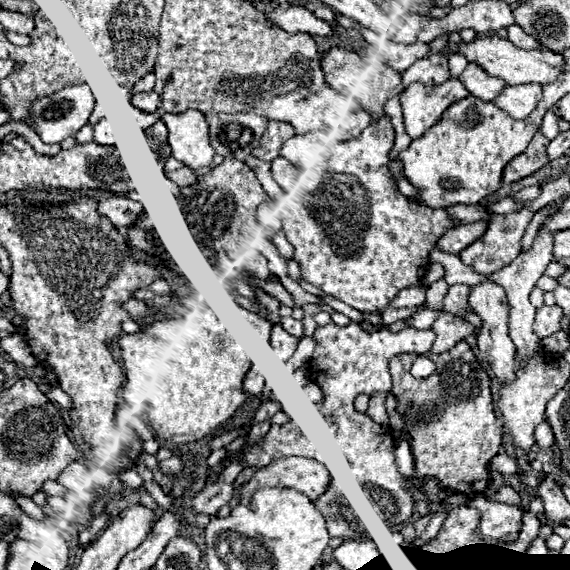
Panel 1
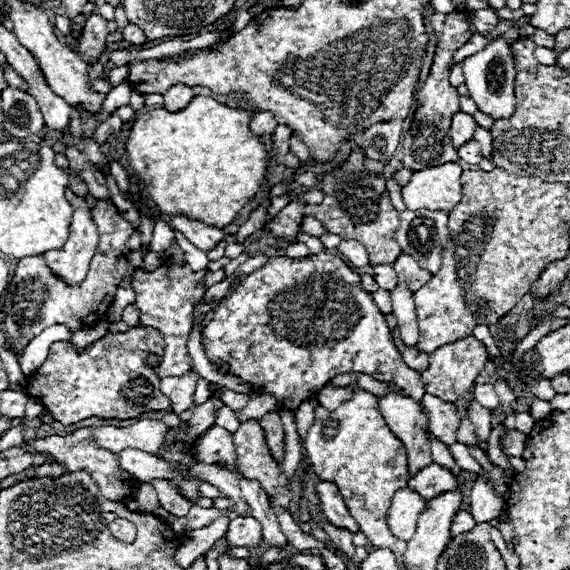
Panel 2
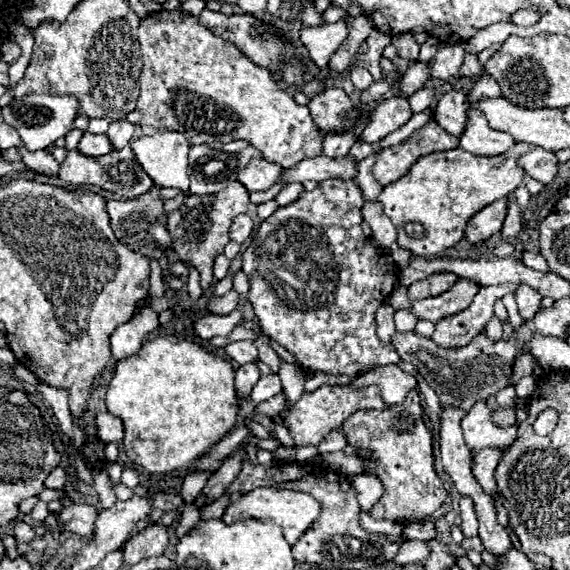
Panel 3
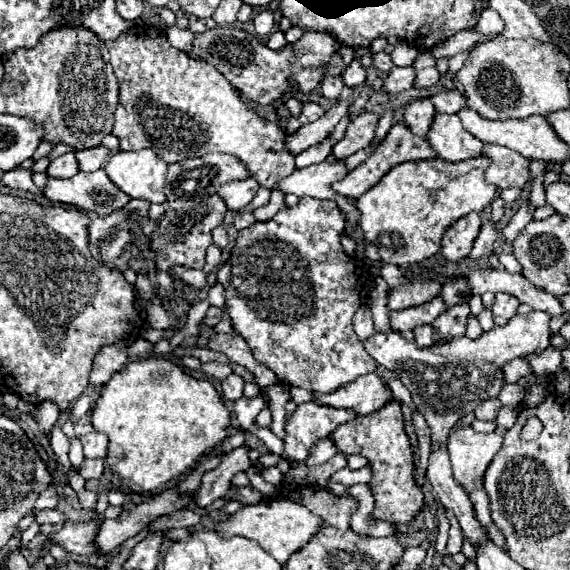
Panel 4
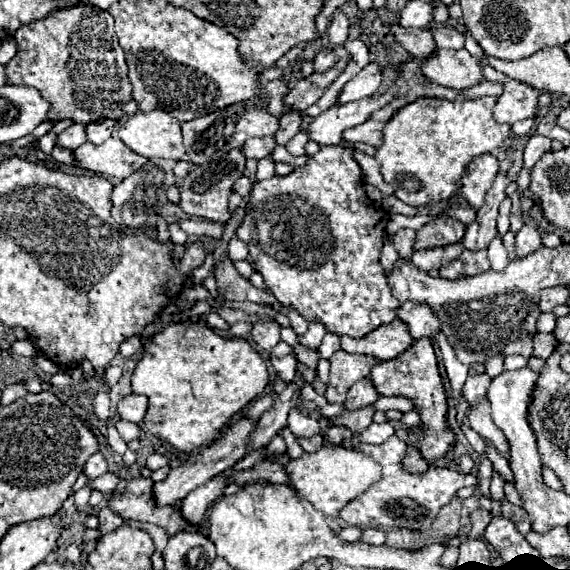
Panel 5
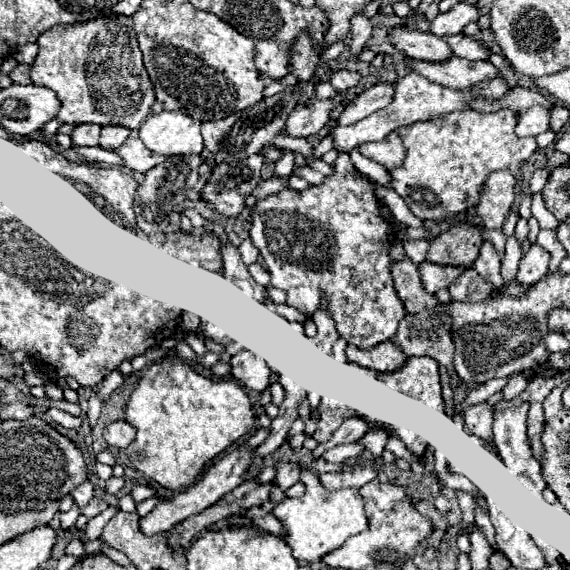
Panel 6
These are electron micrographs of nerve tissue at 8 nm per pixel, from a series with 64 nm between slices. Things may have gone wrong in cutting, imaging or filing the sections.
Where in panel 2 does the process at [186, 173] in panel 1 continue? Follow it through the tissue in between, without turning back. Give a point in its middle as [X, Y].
[392, 190]

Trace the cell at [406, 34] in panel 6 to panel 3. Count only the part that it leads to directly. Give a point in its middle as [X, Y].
[450, 114]

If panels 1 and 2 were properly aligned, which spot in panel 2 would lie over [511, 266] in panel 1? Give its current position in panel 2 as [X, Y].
[235, 472]

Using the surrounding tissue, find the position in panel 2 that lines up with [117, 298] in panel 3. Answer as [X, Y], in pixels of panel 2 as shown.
[305, 124]

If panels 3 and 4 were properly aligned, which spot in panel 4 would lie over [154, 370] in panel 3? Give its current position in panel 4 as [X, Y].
[135, 389]

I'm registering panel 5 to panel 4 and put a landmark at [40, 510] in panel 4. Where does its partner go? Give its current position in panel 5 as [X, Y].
[83, 480]

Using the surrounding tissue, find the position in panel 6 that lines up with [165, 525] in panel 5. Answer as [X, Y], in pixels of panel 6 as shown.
[141, 560]

